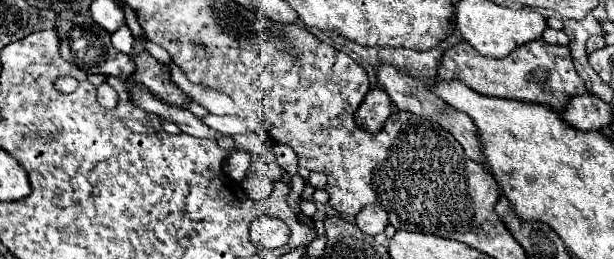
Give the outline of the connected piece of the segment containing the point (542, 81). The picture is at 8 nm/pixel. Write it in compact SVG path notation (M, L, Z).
M535 40L527 46L519 46L515 52L511 52L507 58L495 60L479 54L471 44L463 42L457 48L449 50L439 66L439 78L441 80L461 80L471 90L495 96L495 98L511 98L511 100L523 100L523 102L539 102L547 104L557 112L563 112L571 96L585 94L585 82L577 74L571 52L567 46L551 46L547 42Z

